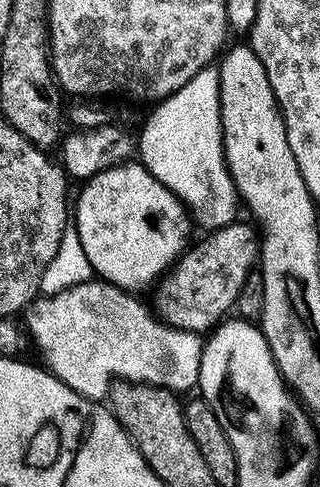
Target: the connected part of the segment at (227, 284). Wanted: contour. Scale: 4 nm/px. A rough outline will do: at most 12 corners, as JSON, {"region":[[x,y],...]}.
{"region":[[235,221],[185,250],[155,288],[176,329],[228,315],[259,258]]}

